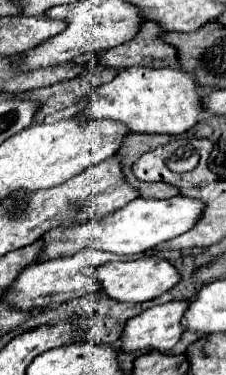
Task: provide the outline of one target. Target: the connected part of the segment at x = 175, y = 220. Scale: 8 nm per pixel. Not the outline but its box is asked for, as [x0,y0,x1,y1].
[41,195,205,261]

